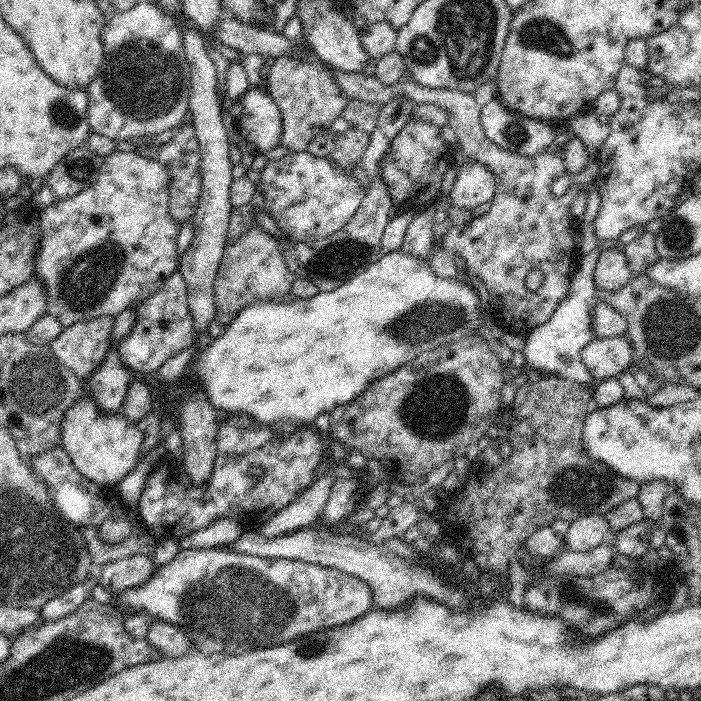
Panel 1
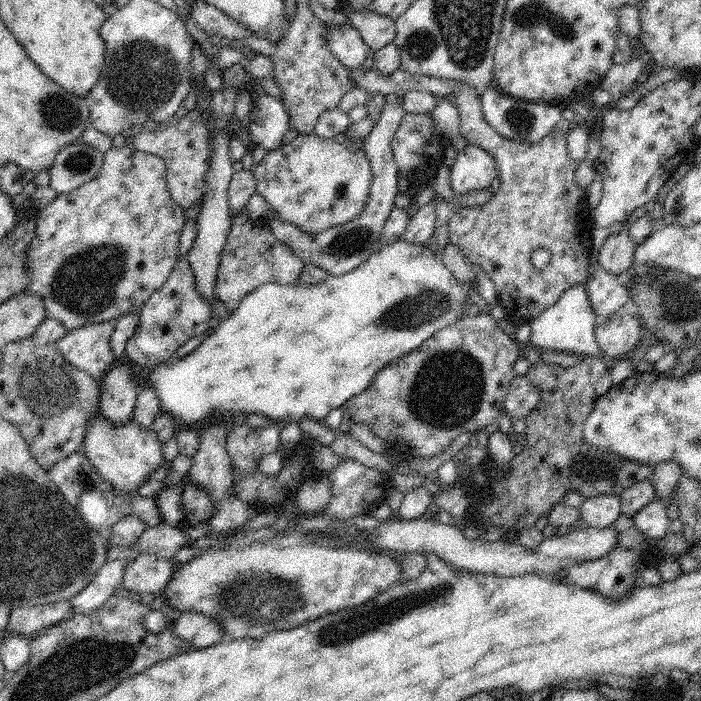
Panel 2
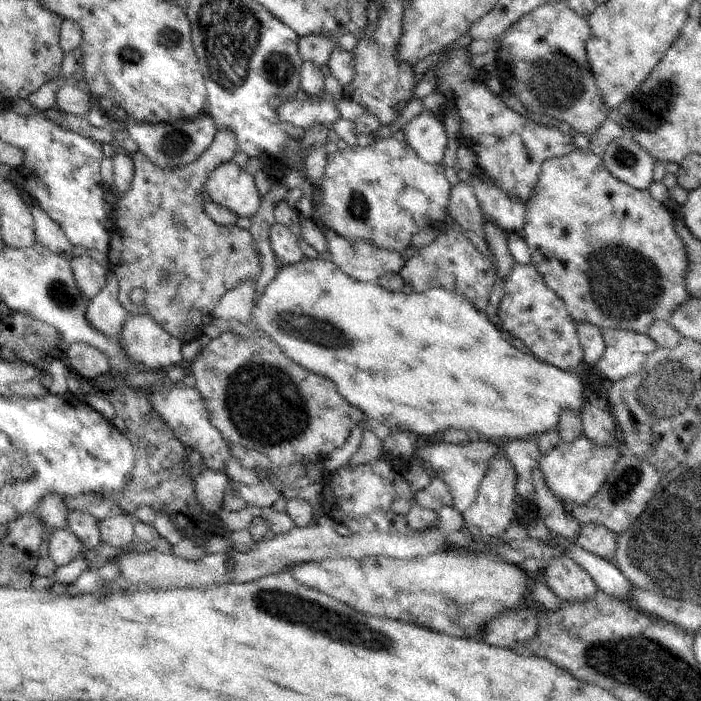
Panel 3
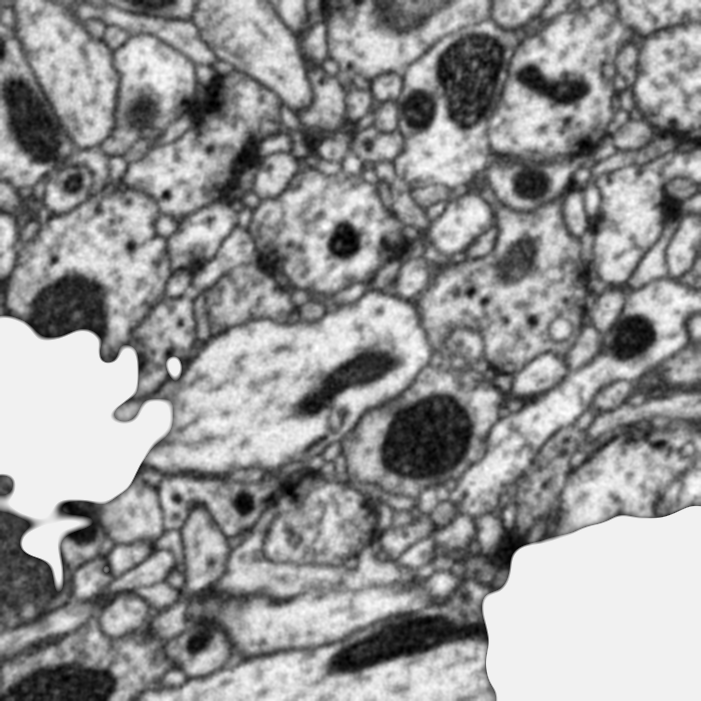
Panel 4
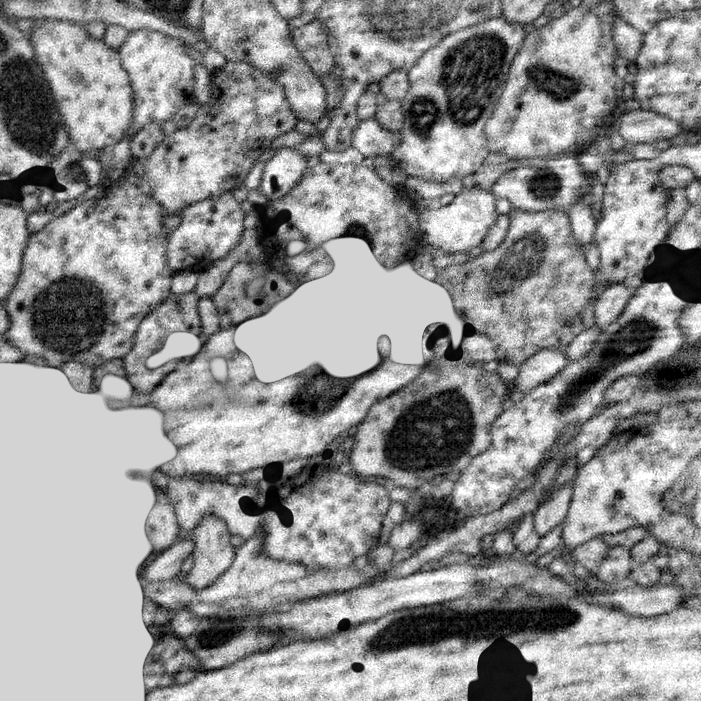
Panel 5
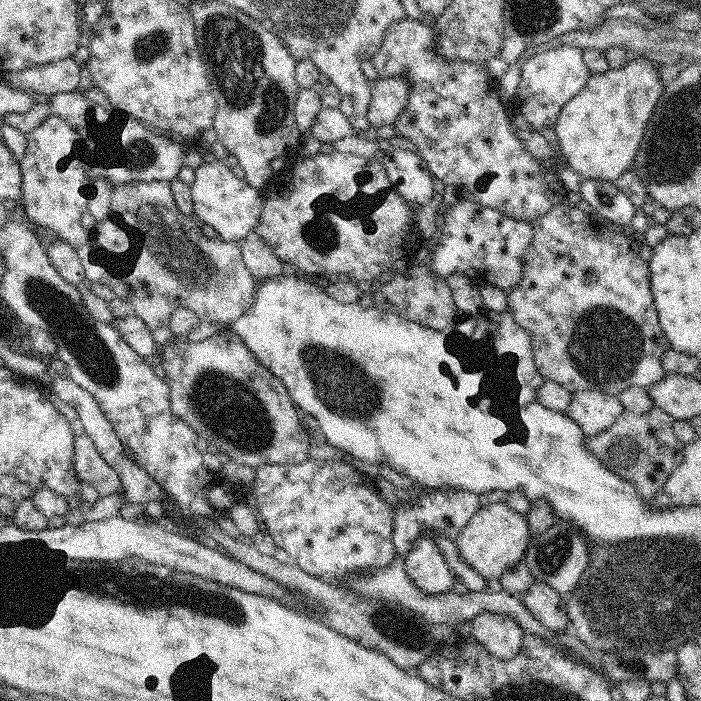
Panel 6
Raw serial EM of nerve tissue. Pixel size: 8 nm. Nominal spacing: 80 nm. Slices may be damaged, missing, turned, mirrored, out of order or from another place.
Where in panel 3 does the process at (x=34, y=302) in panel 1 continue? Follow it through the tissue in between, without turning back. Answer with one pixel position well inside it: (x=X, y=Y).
(x=697, y=320)

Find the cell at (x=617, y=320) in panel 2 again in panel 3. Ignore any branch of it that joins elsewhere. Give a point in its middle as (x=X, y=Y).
(x=86, y=361)

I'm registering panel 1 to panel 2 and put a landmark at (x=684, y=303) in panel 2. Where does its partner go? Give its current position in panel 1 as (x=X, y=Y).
(x=676, y=329)

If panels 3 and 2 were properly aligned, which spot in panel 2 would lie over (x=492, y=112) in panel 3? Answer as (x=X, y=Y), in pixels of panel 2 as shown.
(x=207, y=106)

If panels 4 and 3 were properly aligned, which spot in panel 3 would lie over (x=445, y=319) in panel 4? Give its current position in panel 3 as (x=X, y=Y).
(x=251, y=285)

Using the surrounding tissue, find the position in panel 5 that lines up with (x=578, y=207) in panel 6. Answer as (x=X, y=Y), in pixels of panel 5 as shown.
(x=110, y=184)

